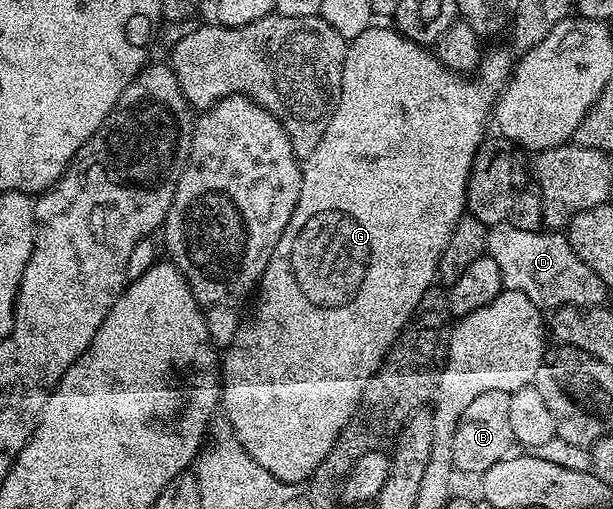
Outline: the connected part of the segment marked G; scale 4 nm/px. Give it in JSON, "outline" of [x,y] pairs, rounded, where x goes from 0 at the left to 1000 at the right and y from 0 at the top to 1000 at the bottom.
{"outline":[[[610,49],[586,65],[586,73],[568,79],[560,120],[556,181],[540,222],[540,238],[533,238],[533,253],[527,253],[527,269],[520,269],[520,285],[514,285],[514,301],[507,301],[507,308],[496,314],[481,418],[475,418],[475,434],[468,434],[468,450],[462,450],[436,513],[436,528],[416,574],[413,613],[408,615],[406,627],[403,619],[392,629],[383,662],[364,690],[364,719],[359,723],[359,798],[364,811],[377,827],[377,843],[383,859],[390,859],[390,874],[396,874],[396,882],[403,882],[403,890],[409,890],[409,898],[416,898],[416,906],[423,906],[423,914],[429,914],[429,921],[442,929],[442,937],[463,949],[496,951],[511,923],[533,898],[533,890],[540,890],[546,866],[582,813],[592,764],[599,764],[599,749],[605,749],[608,735],[620,725],[628,695],[638,688],[648,660],[664,639],[670,615],[677,615],[684,583],[690,583],[690,576],[697,576],[697,568],[708,562],[723,481],[729,481],[736,450],[742,450],[749,426],[762,415],[759,381],[765,334],[772,330],[772,310],[794,271],[791,248],[799,248],[811,193],[830,161],[830,149],[835,147],[840,130],[838,110],[829,98],[793,98],[775,145],[760,151],[744,139],[731,139],[698,90],[674,84],[653,61],[635,53]]]}

